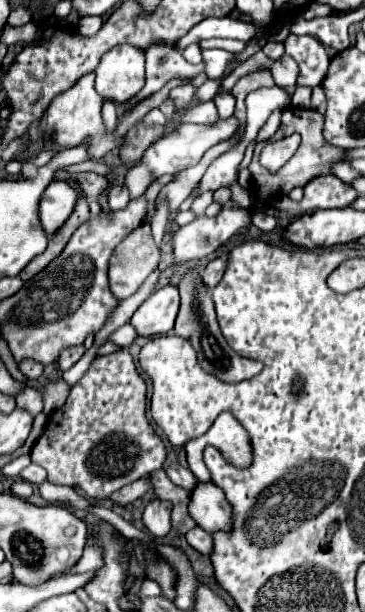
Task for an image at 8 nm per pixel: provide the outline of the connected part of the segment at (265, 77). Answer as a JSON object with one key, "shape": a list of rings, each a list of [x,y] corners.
{"shape":[[[260,70],[260,72],[252,72],[252,74],[248,74],[248,76],[244,76],[244,78],[240,78],[238,82],[236,82],[236,86],[232,88],[232,94],[236,96],[236,116],[240,118],[240,122],[242,122],[242,128],[240,128],[240,134],[242,134],[242,130],[244,130],[244,122],[246,122],[246,104],[244,104],[244,100],[246,100],[246,96],[248,96],[248,92],[252,92],[252,90],[256,90],[256,88],[262,87],[272,87],[274,86],[274,80],[272,74],[270,74],[270,70]]]}

